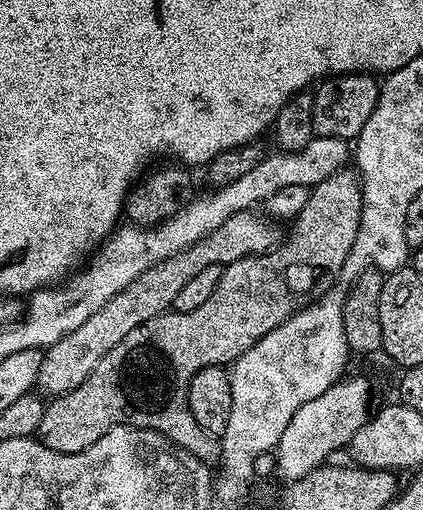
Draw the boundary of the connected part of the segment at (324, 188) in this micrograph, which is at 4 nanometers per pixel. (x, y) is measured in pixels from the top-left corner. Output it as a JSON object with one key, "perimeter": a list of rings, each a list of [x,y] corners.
{"perimeter":[[[351,170],[336,171],[326,181],[311,188],[306,205],[294,220],[296,229],[292,237],[262,255],[251,255],[229,263],[218,281],[218,289],[214,289],[214,294],[199,309],[194,309],[194,313],[165,313],[138,325],[138,329],[134,329],[130,337],[114,345],[110,353],[100,358],[90,377],[86,377],[86,381],[82,381],[78,389],[70,389],[70,393],[55,396],[44,409],[38,432],[40,442],[58,453],[69,455],[90,449],[94,441],[98,441],[115,427],[144,427],[147,431],[164,435],[191,455],[197,455],[204,463],[219,464],[220,439],[206,433],[206,429],[202,429],[202,425],[194,421],[194,413],[190,413],[190,381],[194,373],[202,369],[235,363],[254,344],[262,341],[266,333],[278,329],[278,325],[291,317],[294,310],[292,298],[310,290],[320,271],[335,272],[344,262],[354,245],[354,237],[358,237],[362,217],[360,177],[355,170]]]}

